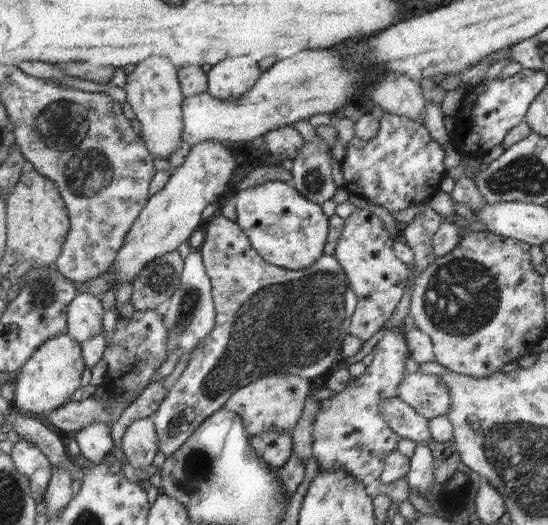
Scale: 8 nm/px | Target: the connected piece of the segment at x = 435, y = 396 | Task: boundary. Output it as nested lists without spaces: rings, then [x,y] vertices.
[[[421,372],[404,376],[398,397],[426,421],[446,416],[452,402],[448,388],[438,376]]]

